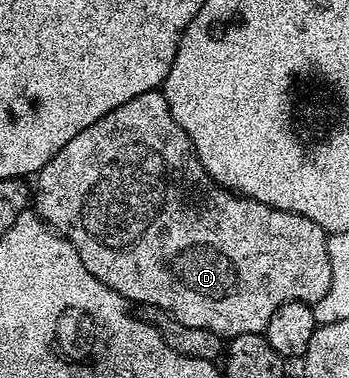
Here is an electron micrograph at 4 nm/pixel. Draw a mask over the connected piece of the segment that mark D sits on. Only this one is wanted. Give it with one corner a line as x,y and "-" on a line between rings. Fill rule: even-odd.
160,90
139,93
139,97
131,97
119,109
111,109
107,117
99,117
95,125
83,129
43,169
35,176
35,211
42,223
53,228
58,235
62,235
67,242
79,253
79,261
87,265
87,273
103,285
107,285
115,293
119,293
133,305
157,307
165,311
175,321
195,329
207,329
211,333
224,337
226,340
234,339
237,335
259,335
264,332
267,321
271,321
271,313
279,309
284,303
307,303
314,305
326,296
331,286
331,262
327,255
327,232
315,221
303,217
299,213
291,213
283,209
275,209
271,205
263,205
245,195
239,195
220,187
210,179
203,169
201,162
193,151
187,133
171,117
171,109
167,105
164,94

